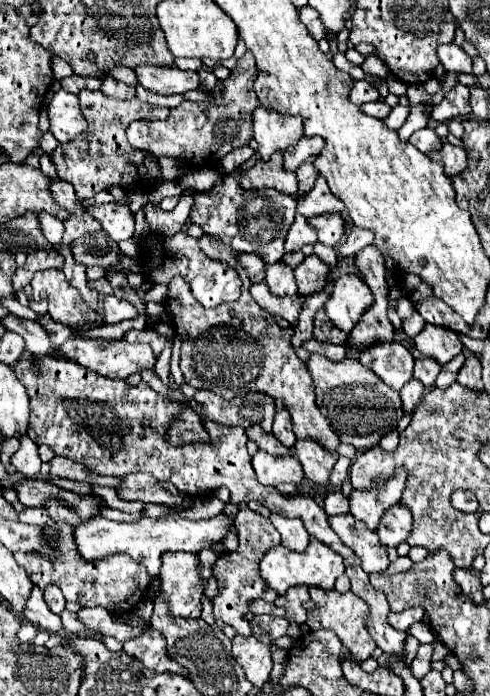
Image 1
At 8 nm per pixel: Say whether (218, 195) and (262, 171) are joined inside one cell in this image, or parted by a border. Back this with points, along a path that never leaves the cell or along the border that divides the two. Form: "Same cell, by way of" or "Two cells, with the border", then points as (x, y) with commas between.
Two cells, with the border (242, 171), (239, 178), (239, 184), (240, 187), (242, 187), (242, 189), (276, 189), (276, 191), (279, 191), (280, 193), (295, 196)

